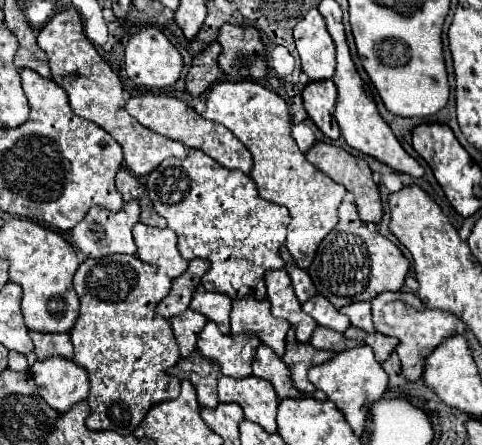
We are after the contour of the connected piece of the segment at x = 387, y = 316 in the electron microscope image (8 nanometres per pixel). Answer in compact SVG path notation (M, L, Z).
M383 292L371 300L371 306L373 306L375 330L385 334L385 336L399 338L399 346L395 348L395 352L401 360L403 376L407 380L421 378L425 358L435 350L435 346L439 342L443 342L447 336L455 334L455 324L459 320L455 314L451 314L447 310L431 310L431 308L415 310L415 306L423 306L423 304L411 292Z

